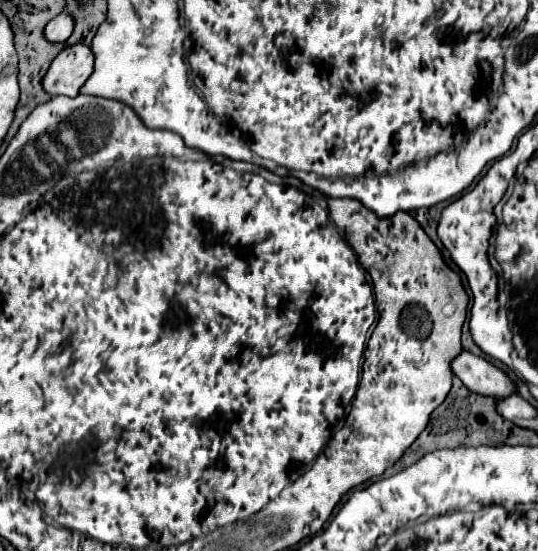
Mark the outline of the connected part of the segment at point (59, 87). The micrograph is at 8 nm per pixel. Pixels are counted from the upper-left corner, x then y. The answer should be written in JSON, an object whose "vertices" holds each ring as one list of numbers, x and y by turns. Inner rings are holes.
{"vertices":[[85,43,65,45,63,51,53,59,47,75,43,77,43,87,51,95,79,95,79,89,93,73,93,51]]}

